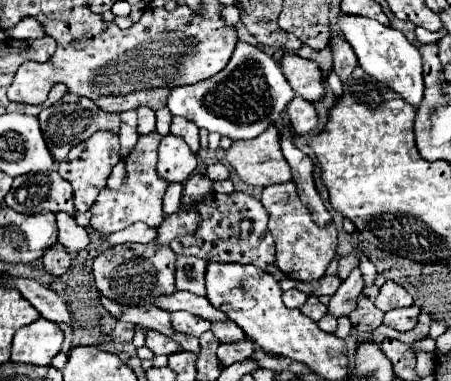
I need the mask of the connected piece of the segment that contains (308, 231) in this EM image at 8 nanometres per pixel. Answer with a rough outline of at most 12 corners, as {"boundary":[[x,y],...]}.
{"boundary":[[294,182],[266,186],[262,204],[276,266],[292,280],[322,278],[336,226],[320,228]]}

